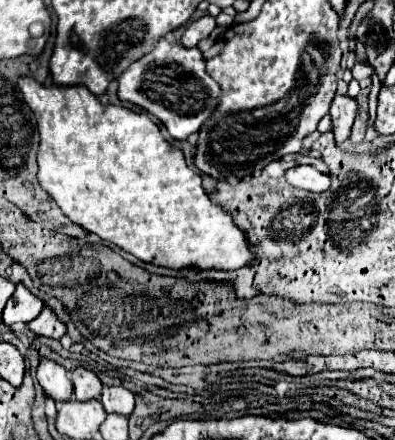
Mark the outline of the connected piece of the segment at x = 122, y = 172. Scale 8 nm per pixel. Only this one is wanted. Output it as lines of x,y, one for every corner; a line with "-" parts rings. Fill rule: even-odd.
21,77
19,87
37,117
41,135
37,153
39,183
75,225
121,247
143,263
167,269
197,267
235,271
255,261
245,231
233,223
227,211
211,203
201,187
201,177
187,167
183,153
163,139
159,127
147,113
103,105
87,87
45,87
31,77

